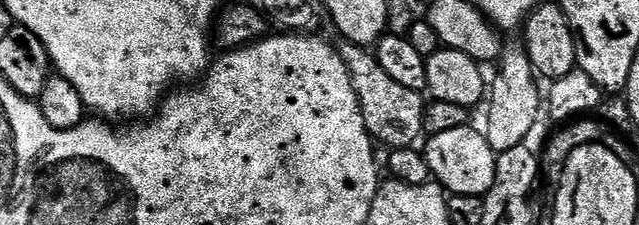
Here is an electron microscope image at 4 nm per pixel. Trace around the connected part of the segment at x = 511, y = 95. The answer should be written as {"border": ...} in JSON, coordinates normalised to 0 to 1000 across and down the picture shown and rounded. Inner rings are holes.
{"border":[[[818,213],[808,222],[790,218],[781,262],[782,364],[768,369],[767,449],[764,471],[764,578],[761,609],[770,662],[778,684],[792,676],[806,649],[820,644],[820,609],[829,569],[836,560],[837,524],[848,476],[844,436],[842,373],[839,369],[840,324],[834,311],[826,236]],[[770,436],[770,458],[768,453]]]}

